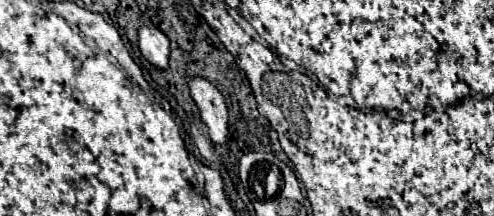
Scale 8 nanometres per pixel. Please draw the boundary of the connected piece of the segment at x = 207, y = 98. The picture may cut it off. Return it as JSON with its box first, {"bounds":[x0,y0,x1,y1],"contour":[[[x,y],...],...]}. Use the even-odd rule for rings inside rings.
{"bounds":[190,78,228,146],"contour":[[[192,78],[190,92],[202,114],[204,124],[208,126],[210,140],[218,146],[224,144],[228,136],[228,110],[224,96],[204,78]]]}

